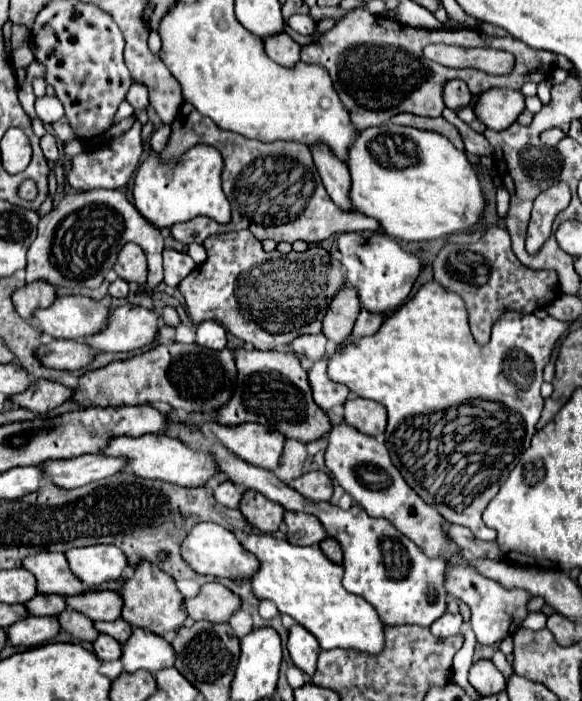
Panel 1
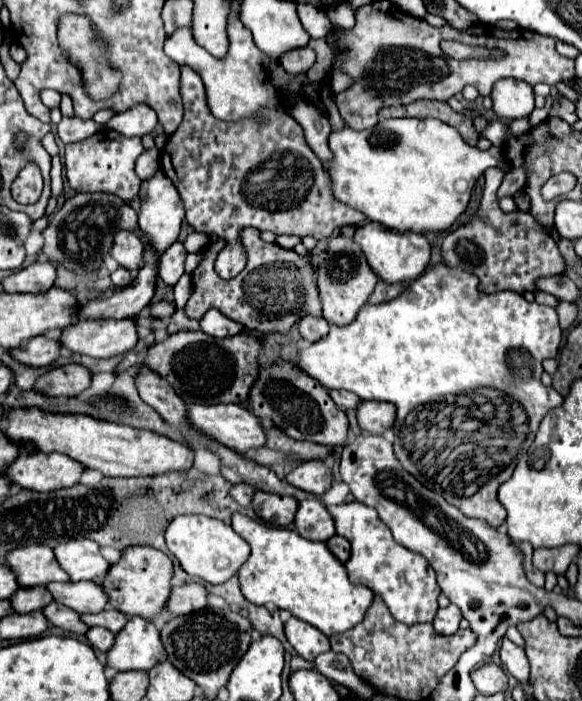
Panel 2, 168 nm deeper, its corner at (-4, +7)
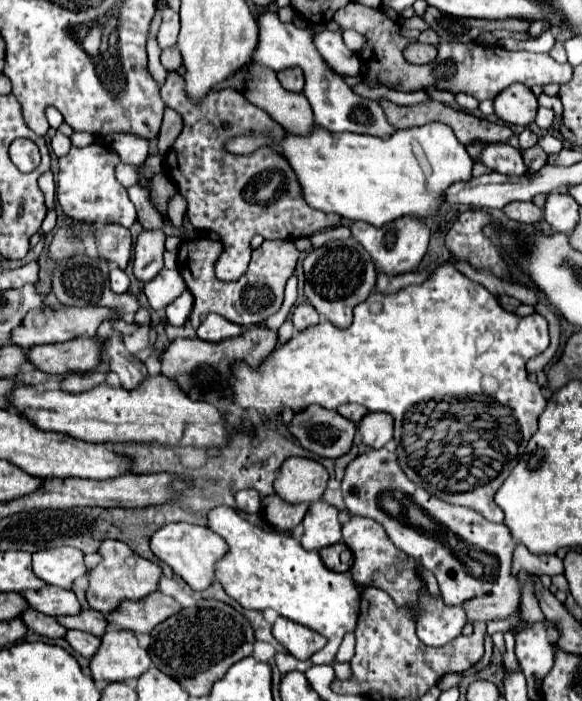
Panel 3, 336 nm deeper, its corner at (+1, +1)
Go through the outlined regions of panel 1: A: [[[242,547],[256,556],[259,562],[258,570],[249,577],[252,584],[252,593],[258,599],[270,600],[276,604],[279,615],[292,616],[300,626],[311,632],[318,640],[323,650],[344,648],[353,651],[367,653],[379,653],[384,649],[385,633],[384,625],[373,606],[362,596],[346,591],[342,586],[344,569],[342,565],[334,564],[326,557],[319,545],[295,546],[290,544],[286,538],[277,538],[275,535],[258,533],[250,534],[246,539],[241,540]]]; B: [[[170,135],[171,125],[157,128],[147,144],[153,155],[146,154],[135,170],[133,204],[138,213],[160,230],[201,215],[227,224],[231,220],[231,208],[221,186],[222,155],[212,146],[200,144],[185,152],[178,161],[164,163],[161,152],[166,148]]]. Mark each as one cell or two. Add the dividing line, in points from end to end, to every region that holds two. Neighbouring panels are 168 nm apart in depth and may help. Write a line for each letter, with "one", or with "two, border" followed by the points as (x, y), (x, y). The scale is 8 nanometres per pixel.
A: one
B: one

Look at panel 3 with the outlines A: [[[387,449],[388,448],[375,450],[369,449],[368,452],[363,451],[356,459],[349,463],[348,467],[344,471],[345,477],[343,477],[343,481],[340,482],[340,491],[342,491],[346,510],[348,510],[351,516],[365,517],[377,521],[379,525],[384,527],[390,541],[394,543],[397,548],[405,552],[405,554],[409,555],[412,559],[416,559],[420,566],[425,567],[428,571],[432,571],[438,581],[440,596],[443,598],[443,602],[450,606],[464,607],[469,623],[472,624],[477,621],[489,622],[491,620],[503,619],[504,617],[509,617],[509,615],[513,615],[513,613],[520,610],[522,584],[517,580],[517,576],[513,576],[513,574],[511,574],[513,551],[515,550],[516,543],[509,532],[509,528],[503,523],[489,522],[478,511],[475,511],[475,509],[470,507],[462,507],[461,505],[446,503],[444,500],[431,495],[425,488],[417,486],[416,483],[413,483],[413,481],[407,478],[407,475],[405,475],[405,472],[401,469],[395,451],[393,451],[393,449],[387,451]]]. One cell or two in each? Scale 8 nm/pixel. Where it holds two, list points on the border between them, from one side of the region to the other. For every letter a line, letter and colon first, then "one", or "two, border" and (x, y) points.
A: one

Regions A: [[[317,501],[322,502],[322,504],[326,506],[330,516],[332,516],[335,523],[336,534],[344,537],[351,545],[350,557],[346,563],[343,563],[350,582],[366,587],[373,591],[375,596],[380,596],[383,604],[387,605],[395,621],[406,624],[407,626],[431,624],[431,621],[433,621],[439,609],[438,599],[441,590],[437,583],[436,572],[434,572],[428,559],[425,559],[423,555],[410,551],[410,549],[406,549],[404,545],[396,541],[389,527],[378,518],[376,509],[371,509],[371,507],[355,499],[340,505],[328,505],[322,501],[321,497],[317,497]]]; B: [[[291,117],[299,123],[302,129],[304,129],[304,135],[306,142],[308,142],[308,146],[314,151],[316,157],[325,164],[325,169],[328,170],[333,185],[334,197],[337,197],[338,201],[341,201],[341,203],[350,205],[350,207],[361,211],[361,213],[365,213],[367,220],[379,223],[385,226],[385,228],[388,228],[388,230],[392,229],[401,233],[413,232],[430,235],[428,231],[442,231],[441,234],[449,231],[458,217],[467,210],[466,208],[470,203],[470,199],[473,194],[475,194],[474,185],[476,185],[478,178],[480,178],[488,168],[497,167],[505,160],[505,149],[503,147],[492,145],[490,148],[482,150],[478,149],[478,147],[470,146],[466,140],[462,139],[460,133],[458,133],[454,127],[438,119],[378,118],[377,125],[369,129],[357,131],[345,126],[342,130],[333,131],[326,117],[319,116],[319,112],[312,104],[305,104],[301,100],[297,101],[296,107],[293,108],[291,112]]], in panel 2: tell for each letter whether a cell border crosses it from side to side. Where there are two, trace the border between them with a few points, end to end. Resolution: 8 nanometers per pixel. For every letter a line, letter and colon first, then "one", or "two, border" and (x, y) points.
A: one
B: two, border (332, 130), (328, 137), (328, 143), (333, 156), (326, 164)

